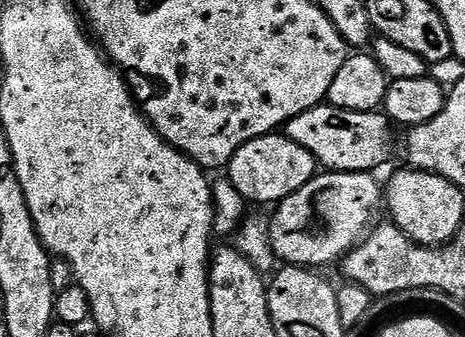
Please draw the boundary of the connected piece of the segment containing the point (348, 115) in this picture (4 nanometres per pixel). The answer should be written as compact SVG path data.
M326 102L297 114L285 125L286 136L297 146L305 146L316 165L329 172L374 173L391 156L391 130L393 124L382 111L341 110Z

